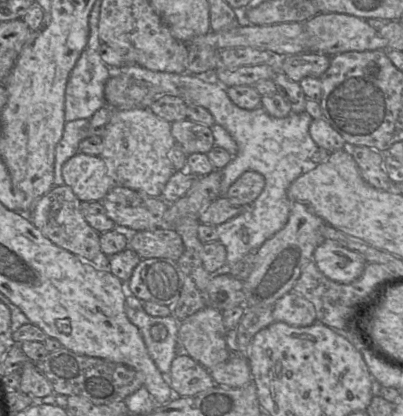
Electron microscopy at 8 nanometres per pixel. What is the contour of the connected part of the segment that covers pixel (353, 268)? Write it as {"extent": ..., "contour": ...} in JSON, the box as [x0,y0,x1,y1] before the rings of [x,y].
{"extent":[312,240,367,284],"contour":[[[332,240],[322,241],[316,247],[312,261],[327,278],[342,284],[356,280],[367,264],[362,255]]]}

